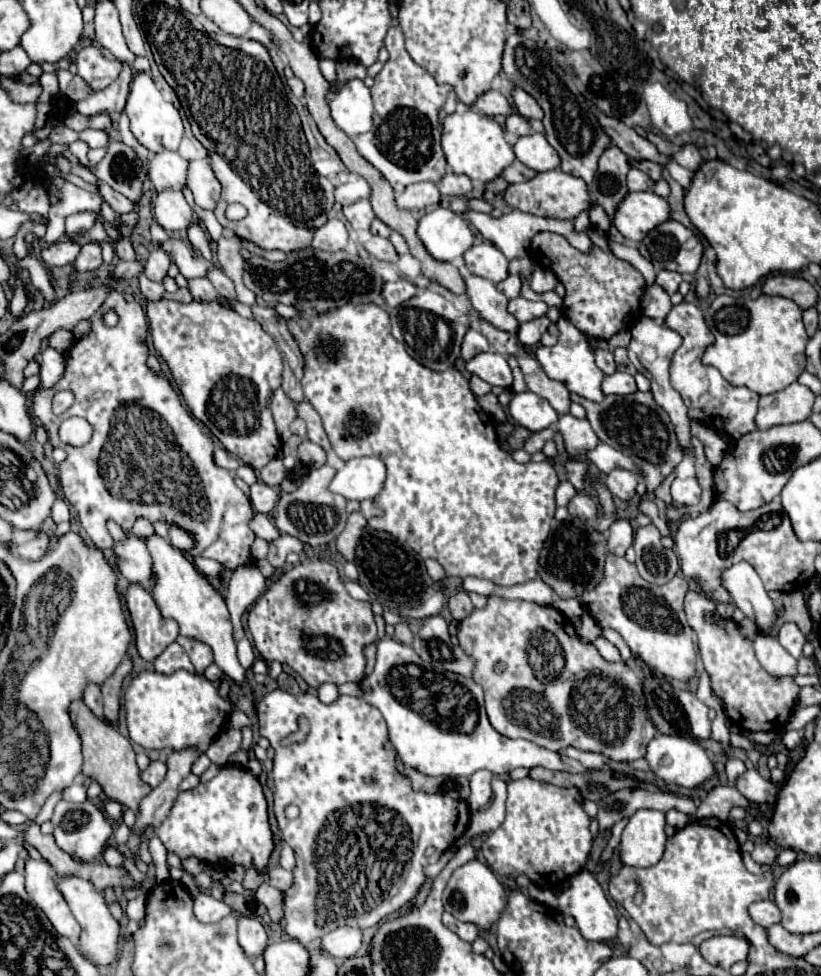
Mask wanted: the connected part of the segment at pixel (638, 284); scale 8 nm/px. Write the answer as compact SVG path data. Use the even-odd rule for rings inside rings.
M539 232L531 240L529 256L531 256L531 260L535 264L539 264L543 268L549 268L557 276L557 280L565 286L567 294L563 298L561 314L565 318L569 318L571 324L579 332L583 332L587 338L603 338L603 340L607 340L607 338L611 338L613 334L617 334L621 330L631 330L631 326L635 326L635 322L641 318L641 296L643 296L643 288L645 288L645 278L629 262L615 258L611 252L601 250L597 246L593 246L589 252L581 252L581 250L573 248L559 234Z

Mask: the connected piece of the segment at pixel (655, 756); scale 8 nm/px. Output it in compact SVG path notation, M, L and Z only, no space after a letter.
M657 734L649 746L647 746L647 754L645 754L651 770L655 772L657 778L665 780L667 784L677 784L683 788L695 788L699 784L703 784L707 778L713 776L715 768L713 762L709 760L705 748L695 742L695 740L685 740L681 736L667 736L667 734Z

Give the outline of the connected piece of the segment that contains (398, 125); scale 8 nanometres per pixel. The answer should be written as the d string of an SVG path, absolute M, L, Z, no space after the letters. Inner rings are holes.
M397 24L387 32L385 48L389 52L389 60L375 76L375 84L371 88L371 98L375 102L373 128L367 134L353 138L353 142L359 154L389 180L395 192L417 182L437 184L447 166L441 148L441 120L455 112L457 96L451 86L437 84L425 68L413 62L403 46L403 32Z

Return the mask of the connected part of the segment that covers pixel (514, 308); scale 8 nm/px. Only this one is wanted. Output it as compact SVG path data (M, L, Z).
M523 296L519 298L513 298L509 302L509 312L519 320L519 322L529 322L529 320L535 320L535 318L541 318L547 314L547 304L545 302L531 302L531 300L525 300Z

